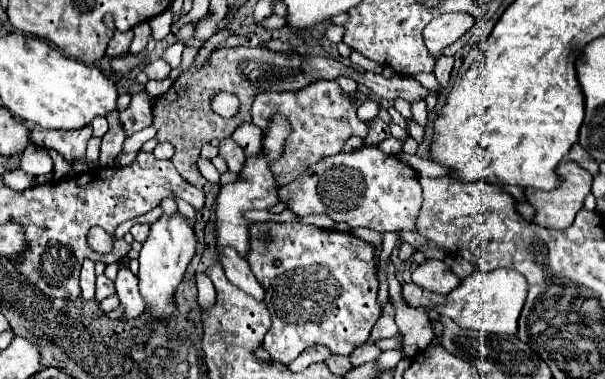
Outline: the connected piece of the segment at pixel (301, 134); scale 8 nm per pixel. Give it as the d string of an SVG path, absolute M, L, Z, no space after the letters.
M318 81L310 83L310 87L304 87L300 91L286 91L286 93L258 93L252 103L252 121L256 127L266 133L270 119L276 113L282 113L290 123L290 135L286 139L284 153L270 163L270 171L274 175L274 181L278 185L292 183L298 175L302 175L310 165L318 163L320 159L328 155L336 155L342 151L342 145L348 141L350 135L366 137L368 125L356 117L356 107L360 105L356 101L356 93L344 93L338 85L338 81Z

